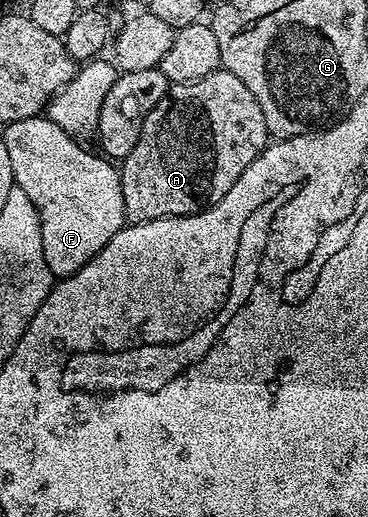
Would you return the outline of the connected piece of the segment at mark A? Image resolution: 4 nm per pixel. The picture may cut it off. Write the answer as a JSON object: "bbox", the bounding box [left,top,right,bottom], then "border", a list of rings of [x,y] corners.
{"bbox":[118,69,269,223],"border":[[[221,69],[210,73],[205,79],[171,84],[162,101],[150,109],[142,125],[138,145],[130,149],[118,167],[127,218],[132,223],[145,223],[171,215],[196,215],[205,211],[230,193],[230,185],[246,173],[248,166],[269,142],[266,117],[262,117],[258,101],[254,101],[250,89],[246,89],[234,73]]]}

